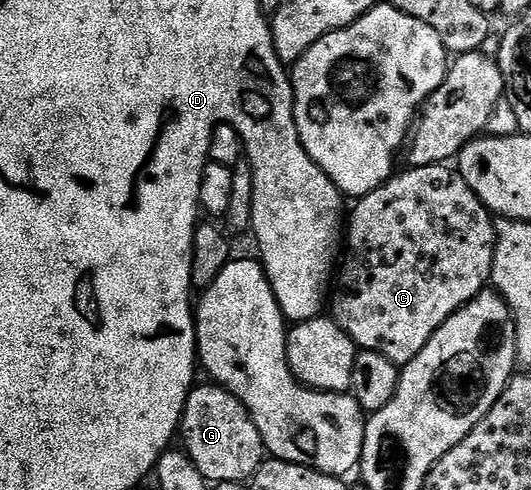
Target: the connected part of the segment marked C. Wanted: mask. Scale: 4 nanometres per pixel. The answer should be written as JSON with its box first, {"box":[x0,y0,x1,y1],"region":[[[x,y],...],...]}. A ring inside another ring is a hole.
{"box":[332,164,495,367],"region":[[[449,164],[406,167],[376,191],[357,198],[355,205],[344,229],[344,256],[332,289],[332,316],[359,350],[376,351],[405,367],[451,315],[491,284],[495,218]]]}

